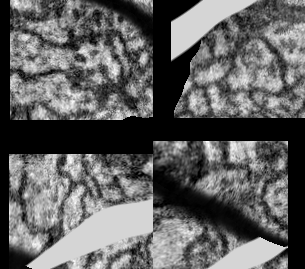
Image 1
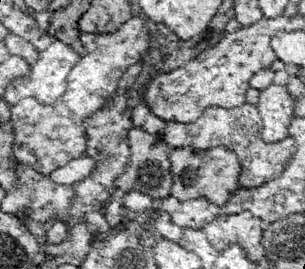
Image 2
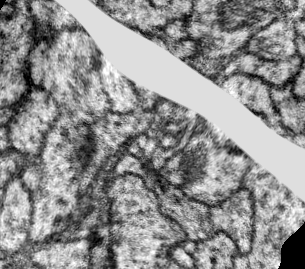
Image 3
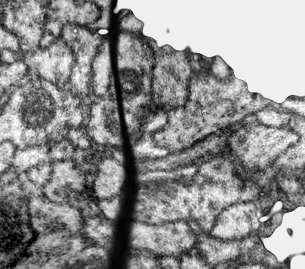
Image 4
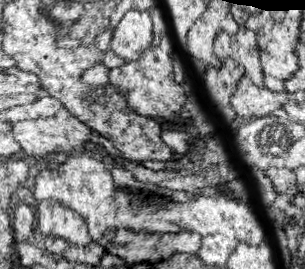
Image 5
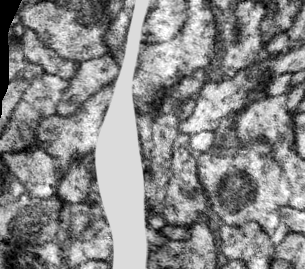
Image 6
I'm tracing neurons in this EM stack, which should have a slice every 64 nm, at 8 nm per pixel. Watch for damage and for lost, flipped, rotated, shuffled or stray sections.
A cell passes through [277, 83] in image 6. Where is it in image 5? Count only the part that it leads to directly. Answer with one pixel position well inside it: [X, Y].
[97, 76]

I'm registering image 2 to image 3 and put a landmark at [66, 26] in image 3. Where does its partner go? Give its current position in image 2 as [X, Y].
[18, 156]

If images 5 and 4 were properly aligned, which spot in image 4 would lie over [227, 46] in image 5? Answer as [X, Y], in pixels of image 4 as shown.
[82, 11]

